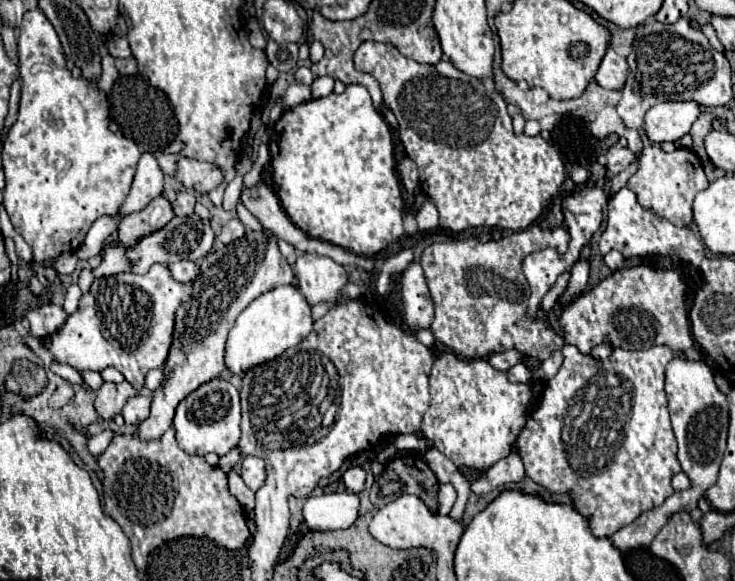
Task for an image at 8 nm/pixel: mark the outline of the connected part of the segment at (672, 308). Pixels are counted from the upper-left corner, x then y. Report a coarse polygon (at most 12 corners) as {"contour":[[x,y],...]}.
{"contour":[[678,268],[616,270],[564,310],[590,354],[694,346]]}

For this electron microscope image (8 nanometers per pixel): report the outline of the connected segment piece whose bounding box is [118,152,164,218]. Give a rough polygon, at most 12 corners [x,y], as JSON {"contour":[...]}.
{"contour":[[142,154],[120,218],[146,208],[162,194],[156,158]]}

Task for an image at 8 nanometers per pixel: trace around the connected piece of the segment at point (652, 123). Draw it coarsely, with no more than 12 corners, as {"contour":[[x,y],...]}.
{"contour":[[660,102],[646,112],[654,144],[678,144],[690,132],[696,102]]}

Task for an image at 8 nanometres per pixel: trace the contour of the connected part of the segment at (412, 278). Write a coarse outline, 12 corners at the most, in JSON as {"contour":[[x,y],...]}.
{"contour":[[420,264],[402,274],[404,318],[410,330],[430,328],[434,304]]}

